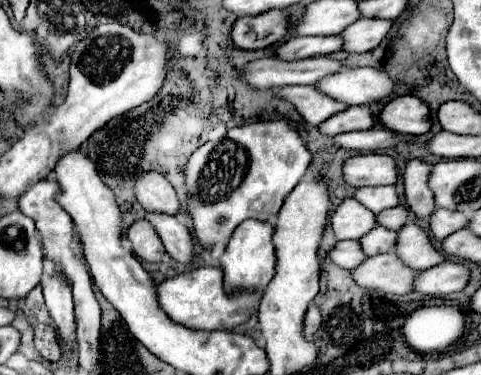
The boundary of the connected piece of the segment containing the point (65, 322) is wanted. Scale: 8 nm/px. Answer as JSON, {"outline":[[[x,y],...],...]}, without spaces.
{"outline":[[[53,274],[41,286],[43,286],[49,314],[57,326],[57,332],[61,340],[73,350],[75,348],[75,316],[73,316],[71,288],[59,274]]]}

